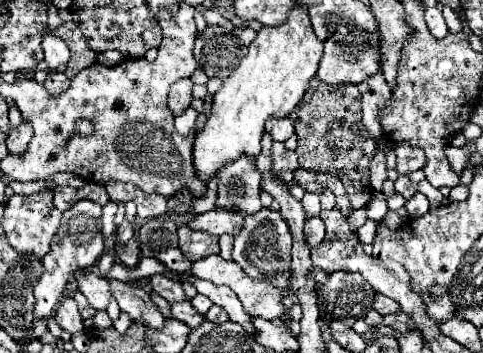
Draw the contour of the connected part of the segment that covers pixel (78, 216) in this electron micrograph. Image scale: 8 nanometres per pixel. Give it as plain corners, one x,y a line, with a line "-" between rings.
90,199
78,201
72,209
62,213
62,223
58,233
54,235
54,241
50,245
50,253
42,257
42,277
34,283
34,321
48,319
54,315
56,305
62,301
64,287
68,285
68,279
76,275
76,271
86,271
96,265
100,255
104,253
104,235
102,235
102,205

